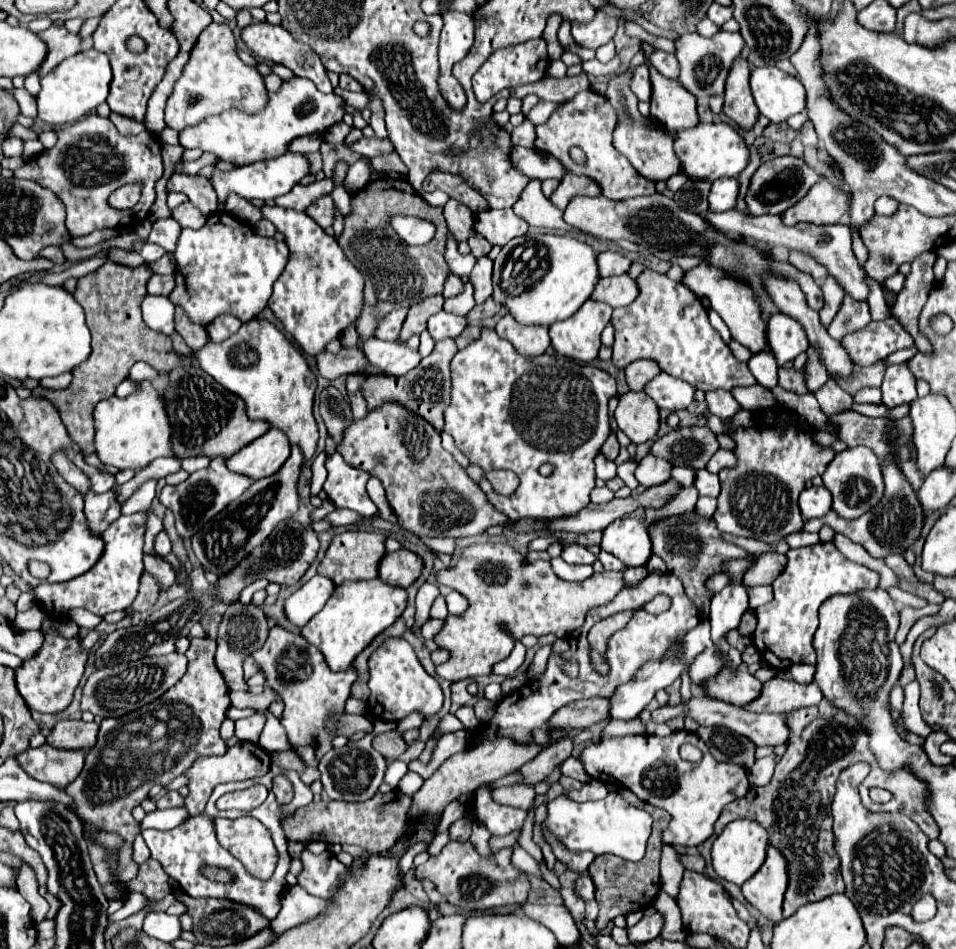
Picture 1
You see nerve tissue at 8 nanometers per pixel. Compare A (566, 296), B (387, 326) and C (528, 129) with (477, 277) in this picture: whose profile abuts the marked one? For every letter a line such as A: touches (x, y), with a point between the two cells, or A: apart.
A: touches (491, 278)
B: apart
C: apart

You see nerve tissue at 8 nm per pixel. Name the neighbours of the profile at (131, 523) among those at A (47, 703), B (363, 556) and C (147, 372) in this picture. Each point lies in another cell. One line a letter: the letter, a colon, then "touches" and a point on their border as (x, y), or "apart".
A: touches (52, 634)
B: apart
C: apart

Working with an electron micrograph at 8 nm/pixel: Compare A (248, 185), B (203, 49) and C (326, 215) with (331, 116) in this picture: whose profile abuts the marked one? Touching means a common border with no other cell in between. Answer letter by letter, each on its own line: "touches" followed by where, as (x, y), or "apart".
A: touches (263, 160)
B: touches (227, 111)
C: apart

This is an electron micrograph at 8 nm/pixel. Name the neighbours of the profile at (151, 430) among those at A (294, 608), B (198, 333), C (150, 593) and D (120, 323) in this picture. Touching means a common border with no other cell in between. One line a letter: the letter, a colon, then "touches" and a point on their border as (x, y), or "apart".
A: apart
B: apart
C: apart
D: touches (93, 419)

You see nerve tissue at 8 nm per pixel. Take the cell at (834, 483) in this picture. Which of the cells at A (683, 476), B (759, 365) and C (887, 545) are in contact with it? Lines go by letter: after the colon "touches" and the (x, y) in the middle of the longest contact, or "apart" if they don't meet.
A: apart
B: apart
C: touches (871, 508)

